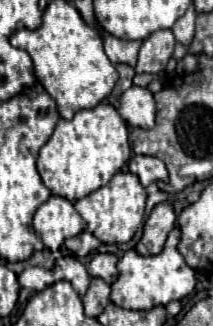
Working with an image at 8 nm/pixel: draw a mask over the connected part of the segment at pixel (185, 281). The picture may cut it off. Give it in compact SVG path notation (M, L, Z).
M174 228L168 234L168 240L164 244L164 250L156 256L140 256L134 248L128 250L118 260L118 278L112 284L110 300L116 306L128 308L128 310L150 310L158 304L168 304L170 300L182 300L188 296L196 286L196 274L186 264L184 256L178 252L180 242L180 228Z

